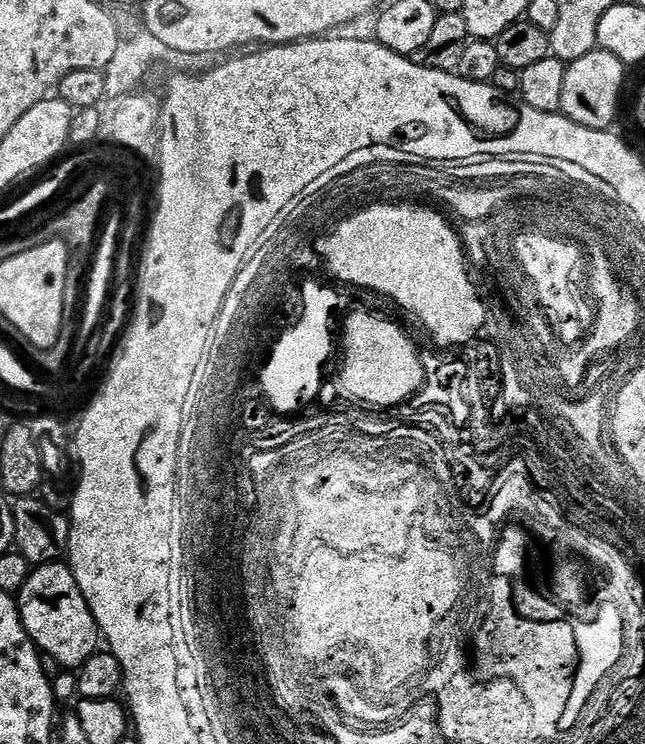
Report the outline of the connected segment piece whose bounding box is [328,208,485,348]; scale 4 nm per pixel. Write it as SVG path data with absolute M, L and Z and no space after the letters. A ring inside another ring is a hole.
M391 208L391 210L386 210L385 212L371 211L368 217L365 215L357 216L357 218L352 220L352 223L344 224L337 236L334 237L334 246L330 248L328 257L330 257L330 266L341 278L350 281L353 287L357 287L359 284L367 284L372 285L372 288L381 288L384 292L391 293L397 309L405 308L438 343L445 344L448 348L456 348L459 344L470 343L476 335L480 336L484 327L484 302L477 285L472 285L472 280L468 277L468 264L464 261L464 254L466 255L466 248L460 237L453 231L448 232L448 228L436 216L425 212L415 212L415 209Z

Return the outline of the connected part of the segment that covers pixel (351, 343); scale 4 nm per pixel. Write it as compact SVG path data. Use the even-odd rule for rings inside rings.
M351 311L344 319L344 330L342 333L344 341L344 358L338 372L338 382L344 394L349 399L390 410L411 401L423 388L425 383L425 371L422 364L419 349L416 350L407 334L391 319L378 314L368 312L358 314Z

